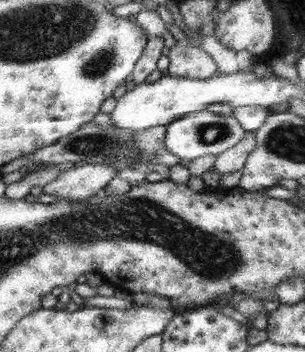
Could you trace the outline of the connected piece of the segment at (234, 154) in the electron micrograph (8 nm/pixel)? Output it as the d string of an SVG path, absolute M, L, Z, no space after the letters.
M245 132L245 136L233 148L216 156L212 171L221 177L223 174L227 175L244 169L248 155L255 149L255 140L254 132Z

